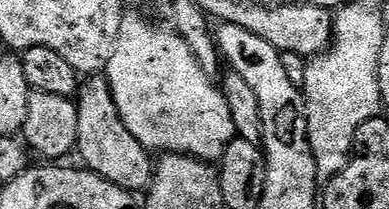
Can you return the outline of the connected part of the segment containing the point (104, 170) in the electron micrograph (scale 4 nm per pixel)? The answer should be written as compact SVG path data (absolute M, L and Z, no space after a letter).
M102 74L84 78L78 88L77 133L77 155L87 162L84 163L86 170L132 193L139 193L139 190L142 192L150 184L153 174L152 156L141 145L141 141L137 141L137 137L133 137L129 129L125 129L113 101L111 87Z

